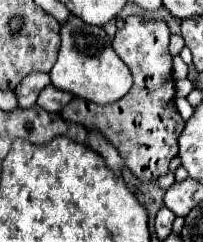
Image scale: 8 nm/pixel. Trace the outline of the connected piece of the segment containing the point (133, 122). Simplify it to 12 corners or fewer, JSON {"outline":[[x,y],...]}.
{"outline":[[130,16],[112,46],[134,84],[114,104],[74,98],[140,180],[168,172],[184,120],[170,30]]}

